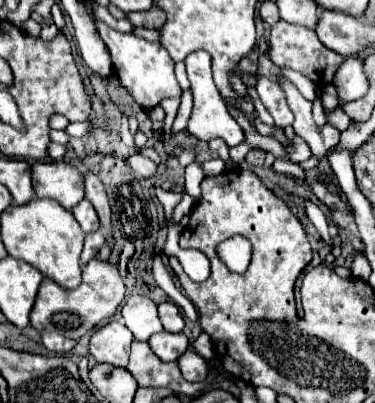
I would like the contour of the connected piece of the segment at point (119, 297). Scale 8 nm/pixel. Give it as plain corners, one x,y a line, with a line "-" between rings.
92,258
82,269
82,283
76,290
66,290
50,282
50,278
44,278
34,302
34,308
30,312
30,324
42,332
42,330
58,330
66,338
82,338
86,332
100,328
106,324
118,310
120,302
124,300
126,286
116,266
110,262
102,262
98,258

